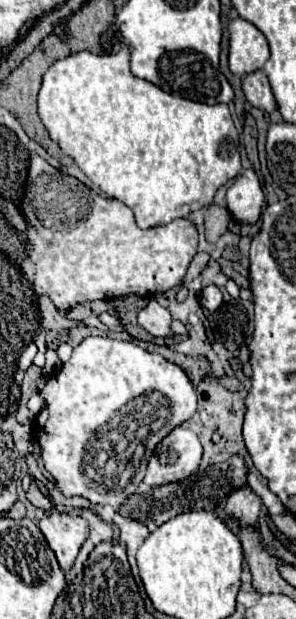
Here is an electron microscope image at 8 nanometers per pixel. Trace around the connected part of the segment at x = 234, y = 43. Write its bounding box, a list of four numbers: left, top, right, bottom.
[229,18,269,76]

